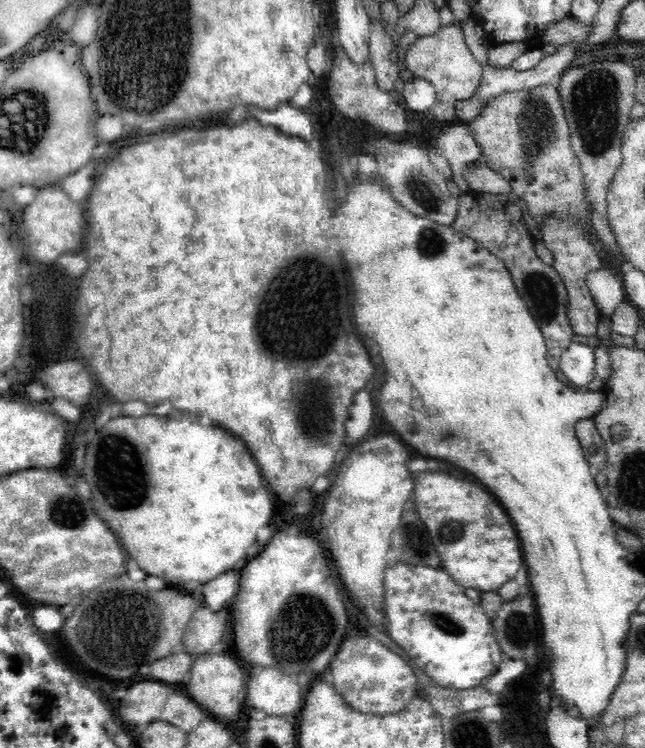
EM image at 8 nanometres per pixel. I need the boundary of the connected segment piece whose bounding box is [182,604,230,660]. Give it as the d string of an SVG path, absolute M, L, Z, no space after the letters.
M204 604L194 612L190 624L186 626L184 638L182 638L182 650L190 654L192 660L196 660L202 654L208 654L216 642L222 640L228 612L212 612Z

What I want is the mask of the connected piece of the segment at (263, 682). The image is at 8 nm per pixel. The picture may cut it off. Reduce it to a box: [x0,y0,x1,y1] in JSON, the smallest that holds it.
[246,668,304,716]

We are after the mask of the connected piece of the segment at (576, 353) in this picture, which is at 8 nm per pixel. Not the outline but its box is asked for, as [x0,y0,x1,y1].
[560,342,598,388]

